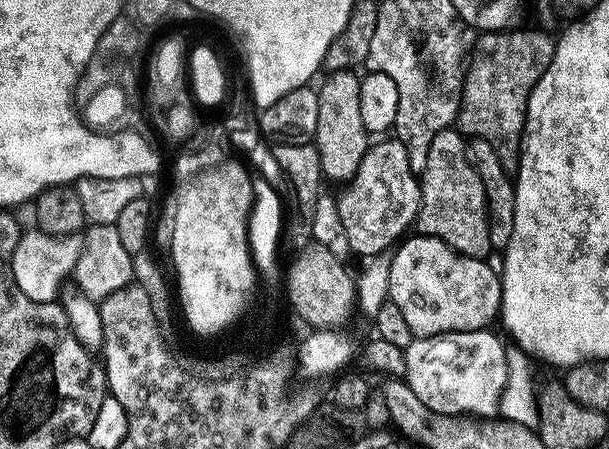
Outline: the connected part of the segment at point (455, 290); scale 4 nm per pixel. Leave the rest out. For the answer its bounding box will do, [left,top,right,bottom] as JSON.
[390,234,503,337]

